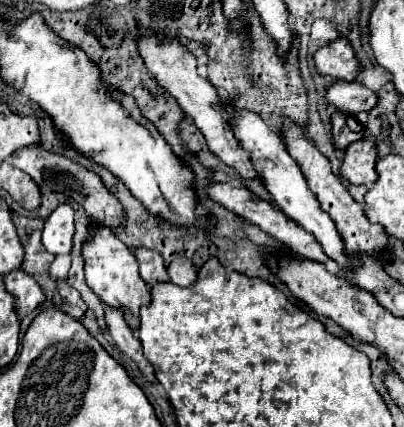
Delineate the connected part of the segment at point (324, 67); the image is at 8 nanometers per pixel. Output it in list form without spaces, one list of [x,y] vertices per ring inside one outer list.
[[[339,36],[337,40],[329,42],[327,46],[321,46],[315,56],[315,68],[321,76],[331,76],[335,80],[355,80],[359,72],[359,62],[353,54],[353,48],[345,36]]]

